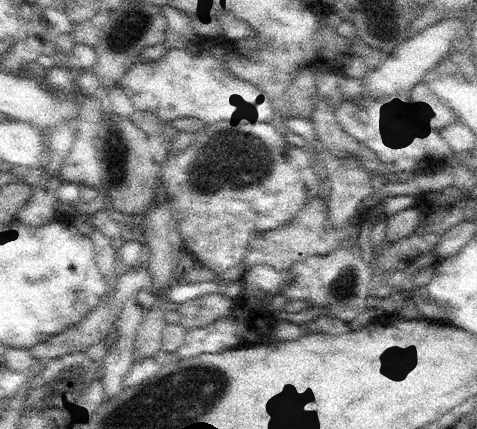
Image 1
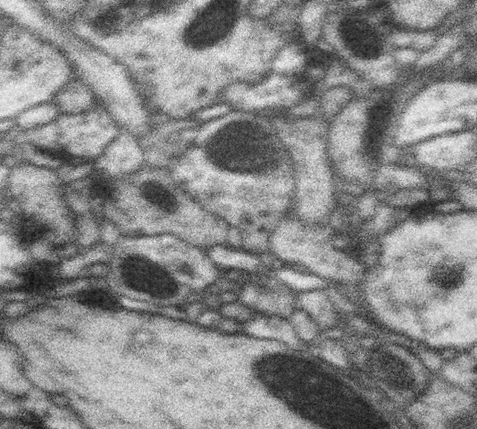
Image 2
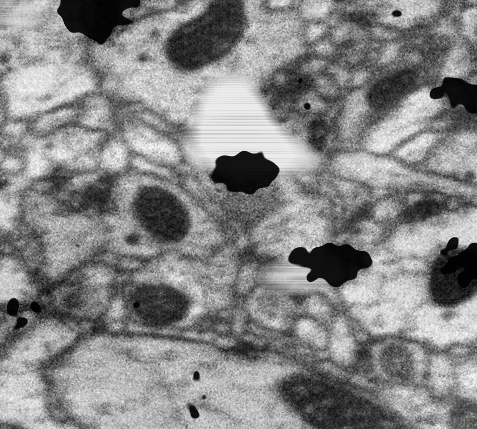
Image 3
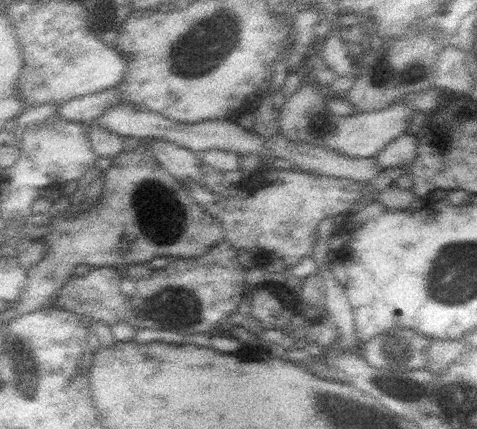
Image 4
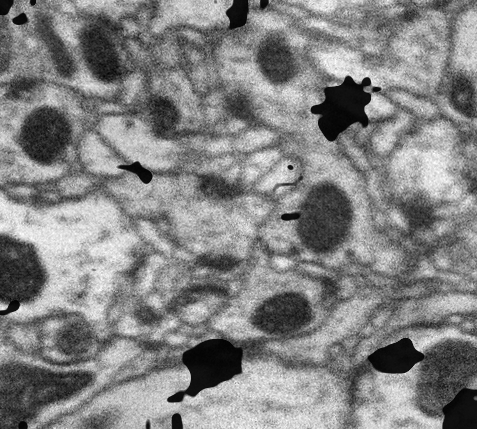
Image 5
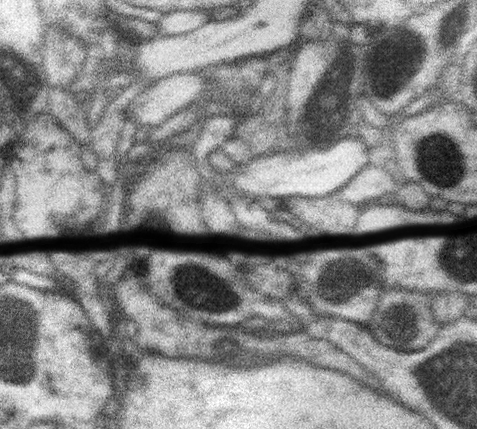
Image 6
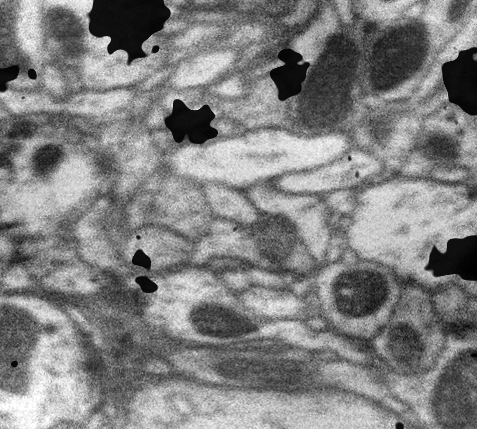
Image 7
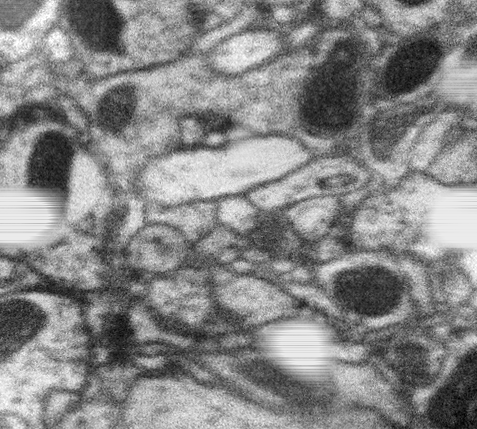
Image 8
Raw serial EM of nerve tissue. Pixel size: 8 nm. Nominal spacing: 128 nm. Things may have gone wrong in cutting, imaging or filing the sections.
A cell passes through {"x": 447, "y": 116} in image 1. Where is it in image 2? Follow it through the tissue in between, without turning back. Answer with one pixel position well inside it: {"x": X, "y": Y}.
{"x": 75, "y": 98}

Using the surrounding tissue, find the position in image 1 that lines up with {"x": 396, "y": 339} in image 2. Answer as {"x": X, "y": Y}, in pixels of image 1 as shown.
{"x": 76, "y": 341}

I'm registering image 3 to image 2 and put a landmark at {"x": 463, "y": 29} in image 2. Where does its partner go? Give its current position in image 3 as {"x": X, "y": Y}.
{"x": 442, "y": 28}

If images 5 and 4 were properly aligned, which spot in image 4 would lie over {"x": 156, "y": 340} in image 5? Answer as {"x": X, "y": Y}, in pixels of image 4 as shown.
{"x": 311, "y": 342}

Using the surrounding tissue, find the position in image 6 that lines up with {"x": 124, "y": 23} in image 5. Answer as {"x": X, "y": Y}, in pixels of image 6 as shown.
{"x": 365, "y": 32}

